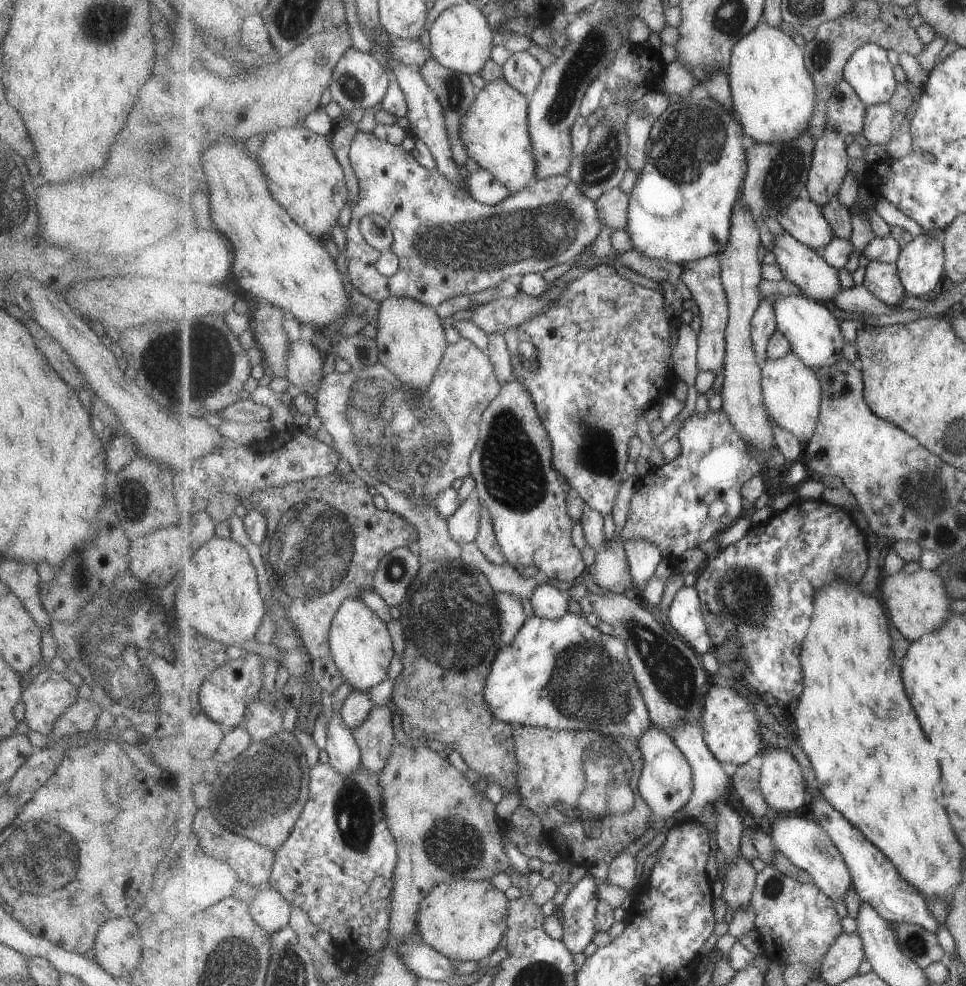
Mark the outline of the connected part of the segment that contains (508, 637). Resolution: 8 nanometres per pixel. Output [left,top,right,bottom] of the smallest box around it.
[497,593,528,647]

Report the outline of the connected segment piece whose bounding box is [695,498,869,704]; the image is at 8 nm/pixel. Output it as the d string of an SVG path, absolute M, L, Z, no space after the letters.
M821 498L813 502L796 501L766 524L752 525L738 542L706 558L708 566L695 582L695 588L704 602L704 618L713 644L715 647L721 644L725 630L731 633L736 631L743 636L743 650L739 659L748 663L742 679L757 694L771 696L785 704L803 696L805 678L801 654L815 612L813 606L817 594L833 574L841 574L853 584L861 582L869 568L869 547L864 533L853 520L852 514L843 508L832 506Z

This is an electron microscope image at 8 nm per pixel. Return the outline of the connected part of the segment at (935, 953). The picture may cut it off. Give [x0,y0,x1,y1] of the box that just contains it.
[895,923,945,970]

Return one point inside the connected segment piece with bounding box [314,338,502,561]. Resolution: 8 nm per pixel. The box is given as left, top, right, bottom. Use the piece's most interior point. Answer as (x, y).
(410, 446)

